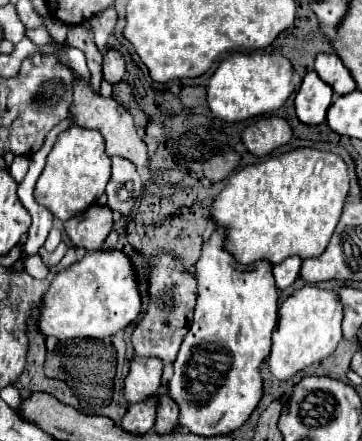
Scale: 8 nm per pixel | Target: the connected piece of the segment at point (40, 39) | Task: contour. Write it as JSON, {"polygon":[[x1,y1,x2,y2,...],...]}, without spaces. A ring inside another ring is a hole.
{"polygon":[[44,27,42,29,28,29,26,37,30,37,38,45,50,45,50,41,52,41,52,37,48,35,48,29,44,29]]}

